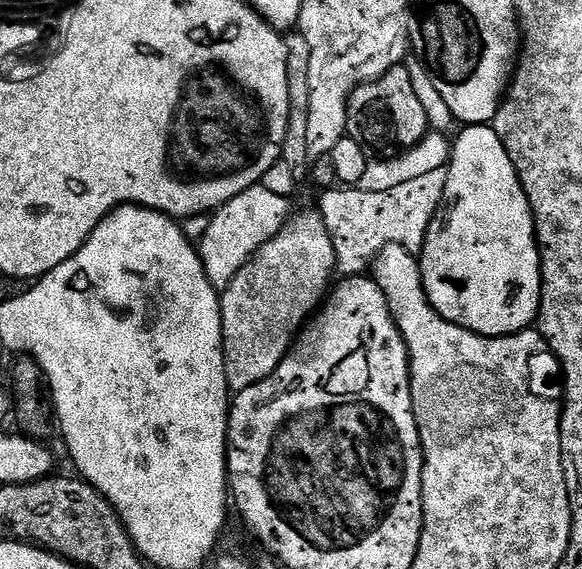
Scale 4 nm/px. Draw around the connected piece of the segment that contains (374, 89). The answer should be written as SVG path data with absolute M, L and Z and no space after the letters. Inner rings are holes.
M403 64L395 65L377 81L359 85L350 95L347 136L352 137L370 159L394 160L412 149L429 132L426 111L422 111L422 102L414 92L414 83L410 83L410 71Z

